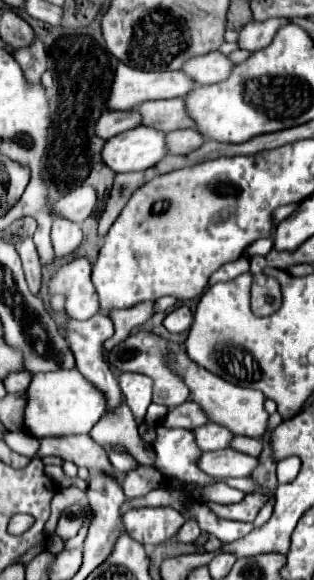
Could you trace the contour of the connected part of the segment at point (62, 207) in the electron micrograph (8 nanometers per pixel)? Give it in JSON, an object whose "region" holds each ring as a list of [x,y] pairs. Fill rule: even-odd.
{"region":[[[83,185],[79,189],[67,193],[65,197],[61,197],[57,203],[53,203],[51,215],[69,219],[73,223],[83,223],[95,209],[95,201],[97,201],[95,189],[91,189],[89,185]]]}

